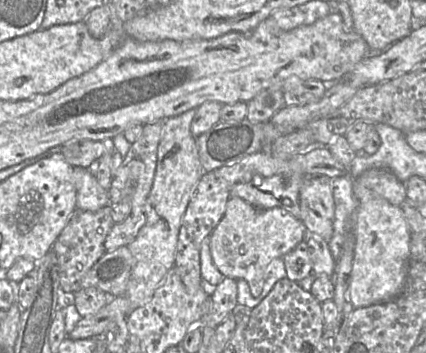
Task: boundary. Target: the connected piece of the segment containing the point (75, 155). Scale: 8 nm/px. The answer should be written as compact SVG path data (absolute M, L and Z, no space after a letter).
M111 139L102 141L74 140L62 146L62 154L72 167L88 168L94 160L114 152L114 148Z

